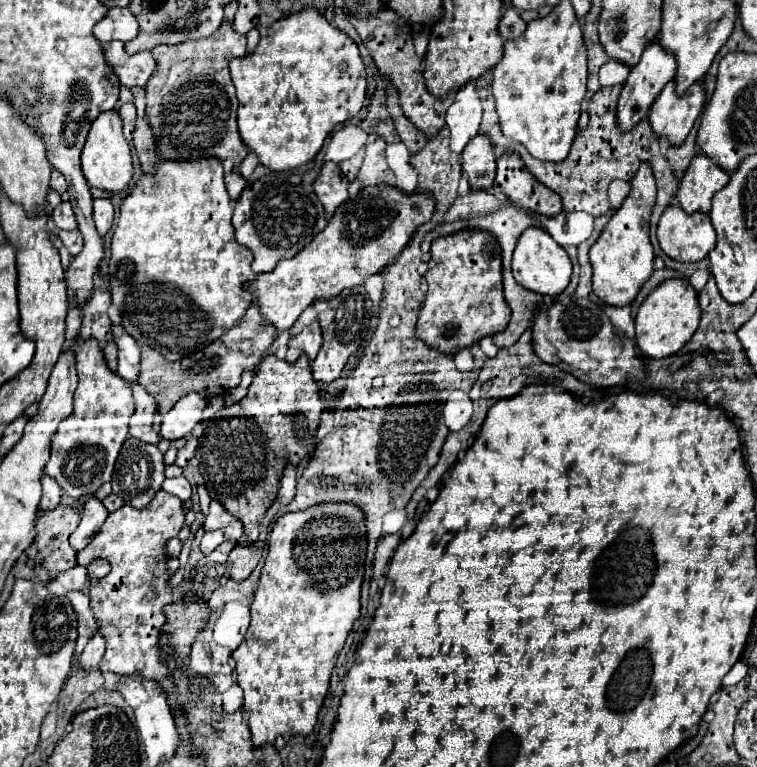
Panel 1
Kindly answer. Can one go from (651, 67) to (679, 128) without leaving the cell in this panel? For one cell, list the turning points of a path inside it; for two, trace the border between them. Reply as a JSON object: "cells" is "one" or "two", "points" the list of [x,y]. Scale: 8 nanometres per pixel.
{"cells":"two","points":[[648,118],[651,105],[653,105],[655,99],[659,96],[659,93],[661,93],[663,87],[665,87],[665,85],[669,81],[674,80]]}

